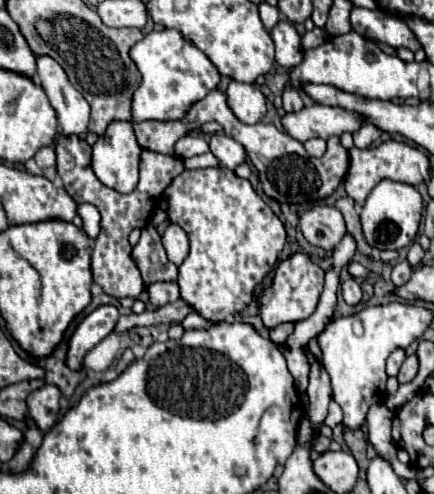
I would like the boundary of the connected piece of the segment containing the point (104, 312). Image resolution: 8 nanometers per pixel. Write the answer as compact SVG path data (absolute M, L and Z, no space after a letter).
M101 305L77 325L67 351L67 365L73 371L83 369L83 357L87 355L87 351L93 349L101 339L105 339L115 329L117 319L119 311L115 305Z

